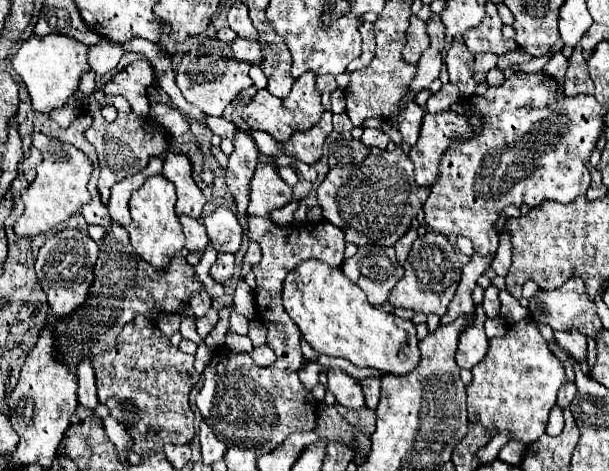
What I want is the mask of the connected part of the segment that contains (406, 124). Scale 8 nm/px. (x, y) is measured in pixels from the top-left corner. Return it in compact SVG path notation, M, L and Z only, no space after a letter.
M409 101L407 109L399 115L399 133L405 143L409 145L417 143L421 131L421 119L423 119L423 109L415 101Z

